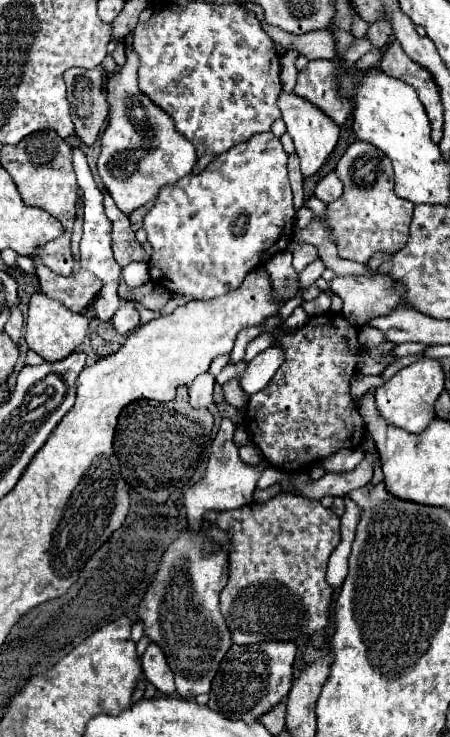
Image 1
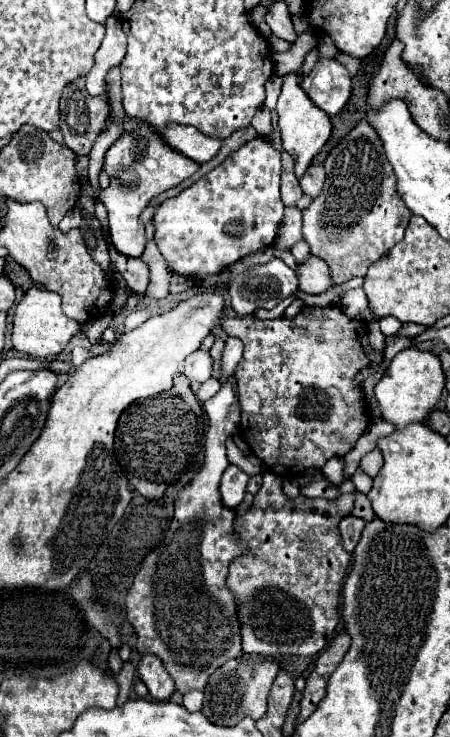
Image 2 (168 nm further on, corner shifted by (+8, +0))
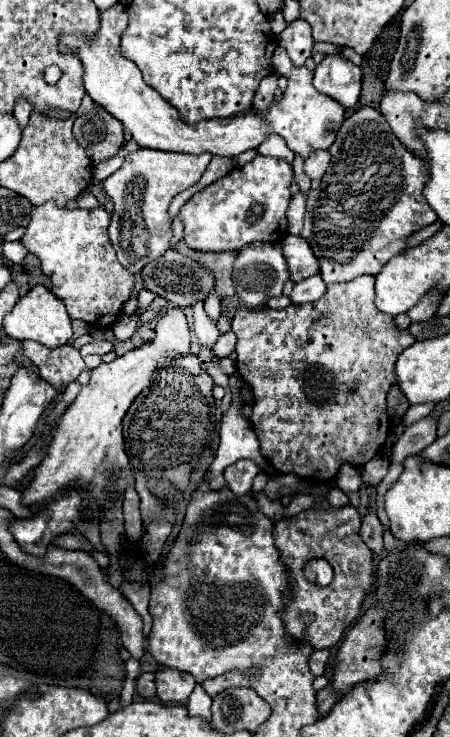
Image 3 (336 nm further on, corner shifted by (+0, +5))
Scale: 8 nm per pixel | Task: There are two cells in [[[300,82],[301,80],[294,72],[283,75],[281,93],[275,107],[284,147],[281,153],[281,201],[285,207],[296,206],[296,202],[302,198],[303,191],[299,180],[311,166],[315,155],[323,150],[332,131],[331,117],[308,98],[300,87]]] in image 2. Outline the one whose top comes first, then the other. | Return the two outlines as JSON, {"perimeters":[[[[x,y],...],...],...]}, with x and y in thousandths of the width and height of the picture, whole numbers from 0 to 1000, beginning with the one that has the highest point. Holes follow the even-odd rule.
{"perimeters":[[[[653,98],[629,102],[629,114],[622,130],[618,130],[611,151],[618,157],[618,170],[627,183],[629,205],[649,212],[656,220],[656,236],[667,244],[687,225],[700,210],[718,204],[720,197],[736,186],[738,168],[736,159],[722,151],[698,141],[678,123],[667,118],[669,109]]],[[[638,205],[624,208],[624,273],[633,281],[653,281],[673,259],[656,236],[656,220]]]]}

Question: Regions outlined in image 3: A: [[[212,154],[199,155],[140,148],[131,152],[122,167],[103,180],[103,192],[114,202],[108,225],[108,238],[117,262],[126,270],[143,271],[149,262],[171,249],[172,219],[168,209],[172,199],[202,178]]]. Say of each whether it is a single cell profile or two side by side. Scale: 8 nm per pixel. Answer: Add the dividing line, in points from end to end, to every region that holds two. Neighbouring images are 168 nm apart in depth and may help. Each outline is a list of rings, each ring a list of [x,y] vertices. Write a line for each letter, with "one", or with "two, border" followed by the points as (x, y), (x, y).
A: one

